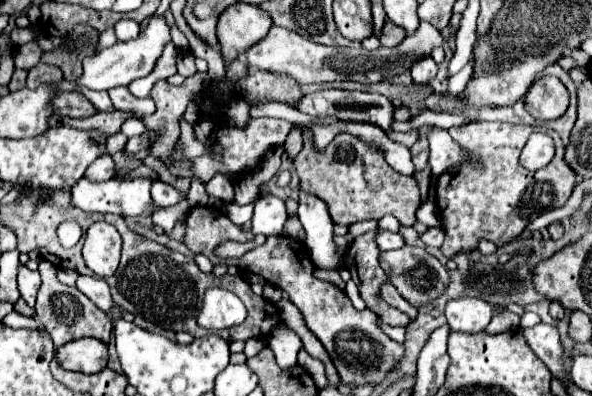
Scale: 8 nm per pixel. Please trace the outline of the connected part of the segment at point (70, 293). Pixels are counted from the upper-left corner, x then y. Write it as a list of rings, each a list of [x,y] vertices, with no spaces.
[[[48,261],[40,263],[40,275],[42,275],[42,287],[38,291],[38,299],[36,299],[36,319],[42,321],[44,329],[50,333],[52,341],[56,347],[74,341],[74,339],[82,339],[82,337],[96,337],[104,343],[110,341],[110,331],[112,331],[112,323],[110,317],[100,311],[82,291],[78,291],[76,287],[68,287],[62,285],[56,279],[56,267]]]

